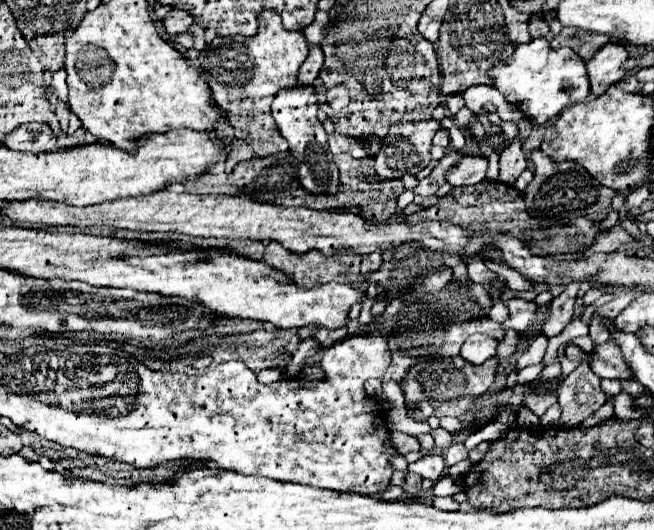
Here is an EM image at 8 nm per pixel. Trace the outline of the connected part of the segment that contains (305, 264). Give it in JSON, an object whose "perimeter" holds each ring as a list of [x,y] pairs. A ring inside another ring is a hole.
{"perimeter":[[[270,241],[264,253],[264,261],[268,265],[284,271],[292,281],[306,285],[306,287],[316,285],[316,283],[326,283],[326,281],[338,281],[338,283],[348,283],[348,285],[356,283],[360,279],[360,259],[362,257],[358,257],[358,253],[334,253],[334,257],[322,257],[318,249],[310,253],[302,253],[302,257],[298,257],[298,253],[290,253],[278,241]]]}

